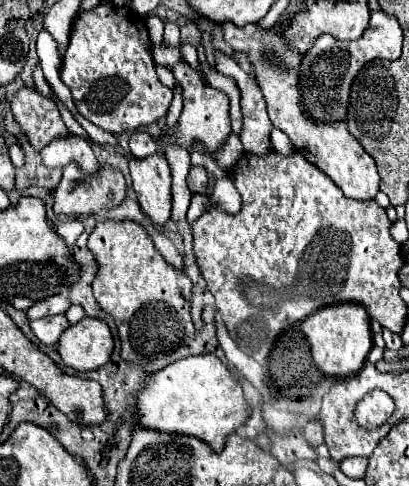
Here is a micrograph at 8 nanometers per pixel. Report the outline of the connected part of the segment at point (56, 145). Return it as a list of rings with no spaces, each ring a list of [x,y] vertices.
[[[75,135],[51,141],[45,149],[41,149],[41,161],[47,167],[65,167],[69,163],[77,163],[85,175],[99,173],[99,161],[95,159],[93,149],[85,139]]]

